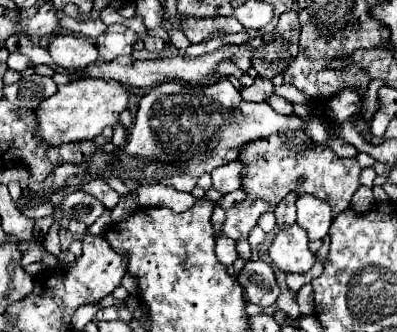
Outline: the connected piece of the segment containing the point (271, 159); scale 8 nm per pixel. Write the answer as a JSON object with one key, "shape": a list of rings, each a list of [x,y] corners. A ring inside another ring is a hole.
{"shape":[[[271,135],[267,141],[257,141],[249,143],[243,147],[239,159],[247,165],[243,171],[243,187],[247,189],[249,197],[247,201],[235,205],[233,209],[227,211],[227,219],[223,223],[223,233],[235,241],[241,237],[247,237],[249,231],[257,225],[257,219],[261,213],[275,209],[275,205],[289,193],[289,187],[301,189],[299,195],[311,193],[323,201],[327,201],[333,209],[333,217],[341,211],[345,211],[351,203],[353,191],[359,187],[359,175],[361,167],[353,159],[339,159],[327,145],[317,145],[313,149],[301,149],[301,143],[307,137],[295,137],[289,147],[289,139]],[[301,179],[301,183],[299,183]]]}

